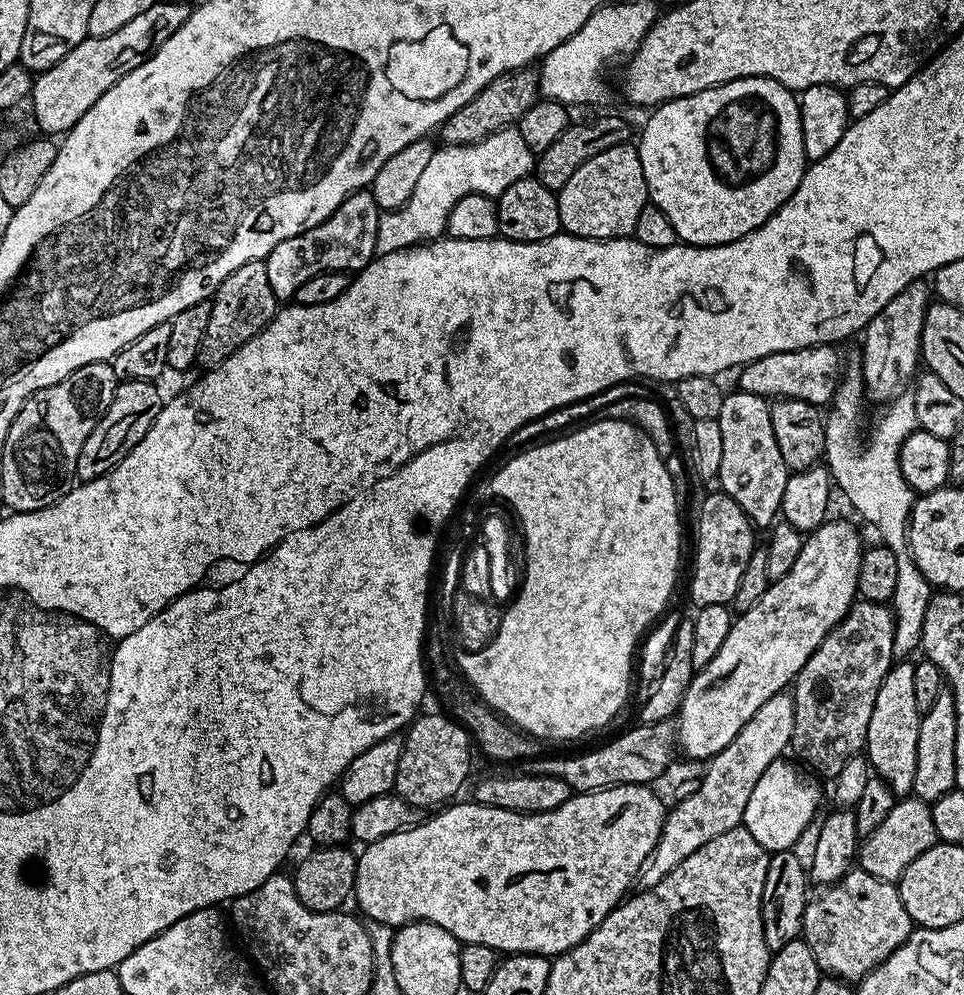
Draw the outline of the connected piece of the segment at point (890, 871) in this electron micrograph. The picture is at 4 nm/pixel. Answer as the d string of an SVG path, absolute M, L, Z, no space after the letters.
M909 794L897 799L894 810L886 814L882 826L878 826L874 834L863 837L858 853L859 871L879 880L899 881L906 866L910 866L918 854L926 854L926 850L930 850L937 842L931 803Z

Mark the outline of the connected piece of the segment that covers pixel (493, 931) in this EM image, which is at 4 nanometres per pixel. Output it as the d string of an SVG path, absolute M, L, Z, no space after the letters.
M615 784L612 788L599 788L597 792L577 792L562 806L545 812L515 812L502 810L494 806L486 806L469 802L456 804L452 802L443 810L437 811L437 816L421 819L413 828L405 828L398 834L390 834L378 842L367 845L359 853L356 861L356 886L354 889L354 904L365 912L368 920L403 926L409 922L427 922L442 926L461 944L481 944L495 948L497 953L504 952L533 952L536 956L555 958L561 952L568 952L576 944L580 944L597 928L607 916L616 909L629 895L631 884L637 883L641 868L647 864L652 852L658 846L658 838L664 829L666 807L652 793L653 789L647 784Z

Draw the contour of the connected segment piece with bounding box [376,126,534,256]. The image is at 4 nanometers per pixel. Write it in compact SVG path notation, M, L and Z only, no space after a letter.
M519 127L503 128L473 144L449 144L435 149L425 172L418 177L414 194L398 210L381 215L378 222L376 256L439 240L445 235L450 210L466 194L498 198L506 186L525 179L533 171L534 154L522 139Z

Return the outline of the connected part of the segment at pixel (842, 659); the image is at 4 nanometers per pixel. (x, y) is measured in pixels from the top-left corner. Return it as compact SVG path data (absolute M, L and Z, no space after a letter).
M857 599L850 611L834 626L834 630L826 634L818 650L810 654L806 666L802 666L802 670L796 676L794 681L796 692L794 691L792 696L794 730L790 748L791 751L796 751L795 759L807 765L813 773L821 777L834 778L838 770L842 770L842 766L846 766L846 762L850 762L850 758L865 747L866 730L870 726L870 714L874 714L878 690L882 690L882 682L894 663L895 629L896 618L888 604Z

